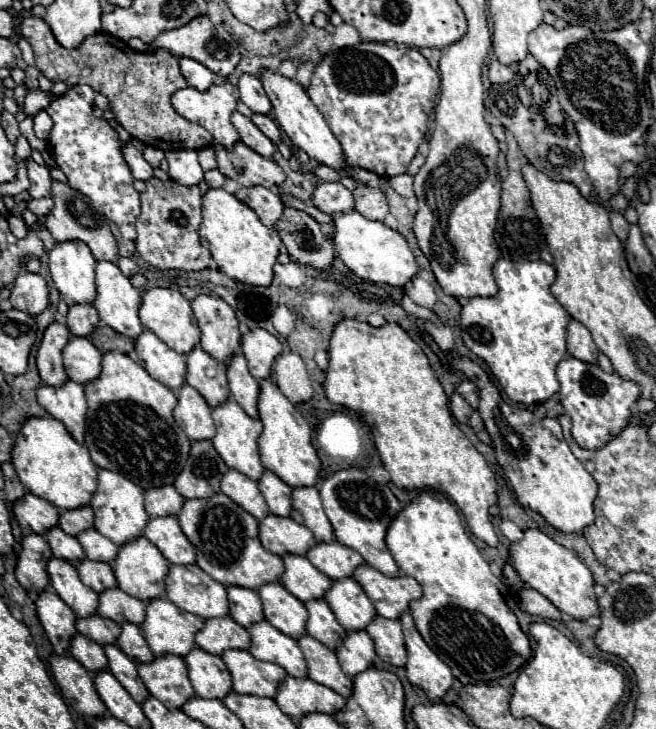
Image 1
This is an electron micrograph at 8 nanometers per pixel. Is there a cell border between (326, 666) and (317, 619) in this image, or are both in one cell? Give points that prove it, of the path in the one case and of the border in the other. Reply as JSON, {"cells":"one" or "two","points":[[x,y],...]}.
{"cells":"two","points":[[306,633],[308,633],[310,637],[314,637],[314,639],[317,639],[318,641],[320,641],[320,643],[326,645],[326,647],[335,650]]}

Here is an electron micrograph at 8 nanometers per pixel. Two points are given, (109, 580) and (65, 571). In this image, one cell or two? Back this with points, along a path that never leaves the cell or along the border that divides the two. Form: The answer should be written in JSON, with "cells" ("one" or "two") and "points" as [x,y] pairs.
{"cells":"two","points":[[76,563],[76,569],[82,583],[98,593]]}

